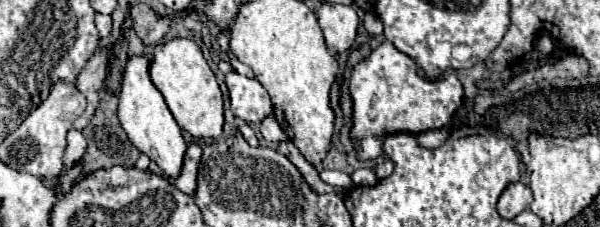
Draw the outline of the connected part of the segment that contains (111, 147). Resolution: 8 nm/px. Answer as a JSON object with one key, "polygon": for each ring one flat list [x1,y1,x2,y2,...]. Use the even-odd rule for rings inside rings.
{"polygon":[[102,90,102,96,100,96,100,106,98,106,98,112,92,116,90,124,84,128,84,134,88,138,88,150,86,154,82,156,82,160,78,164,82,164,82,174,88,176,96,170,110,170,112,166,134,166,140,152,130,144,126,132,122,130,118,118,116,118,116,108,118,108,118,96,112,94,112,92,106,92],[94,134,96,134,96,150,94,150]]}

